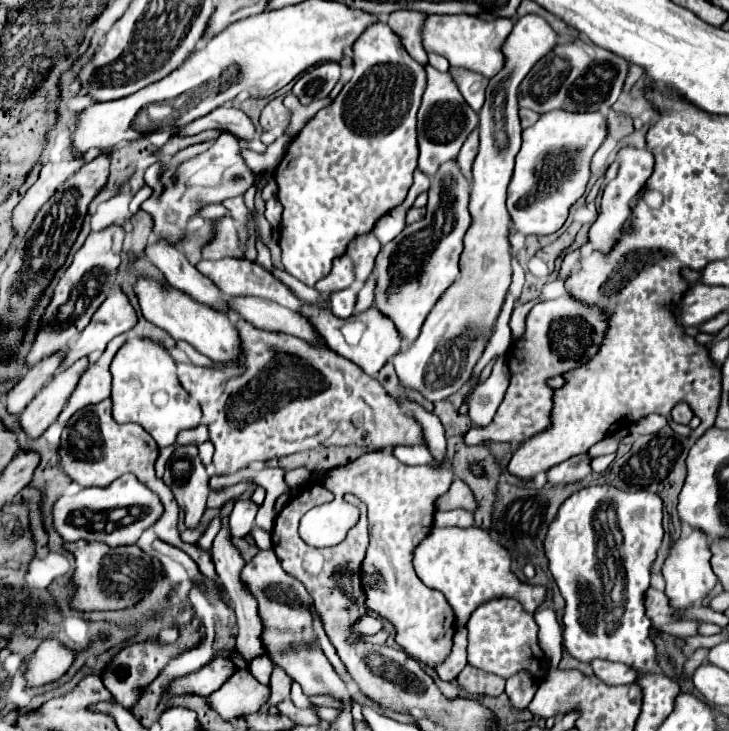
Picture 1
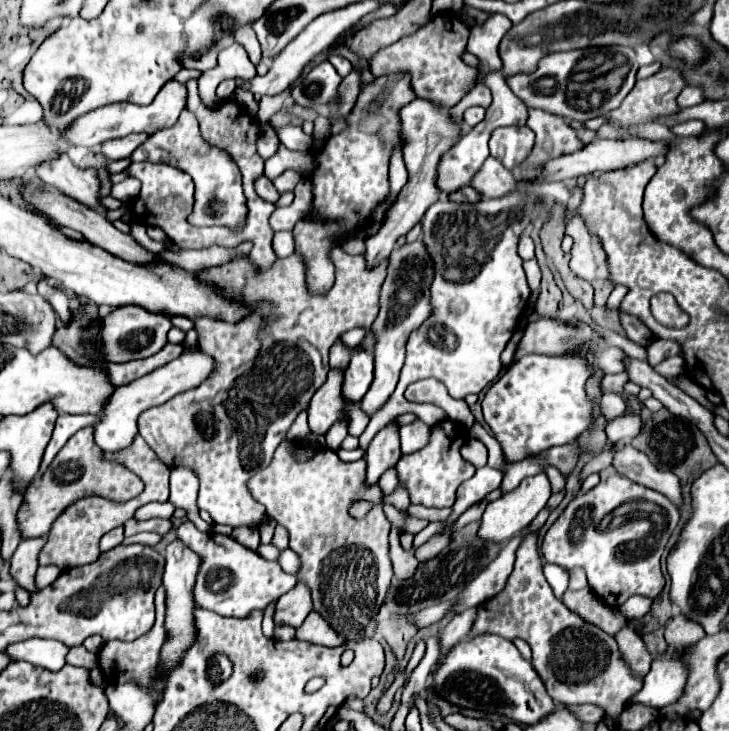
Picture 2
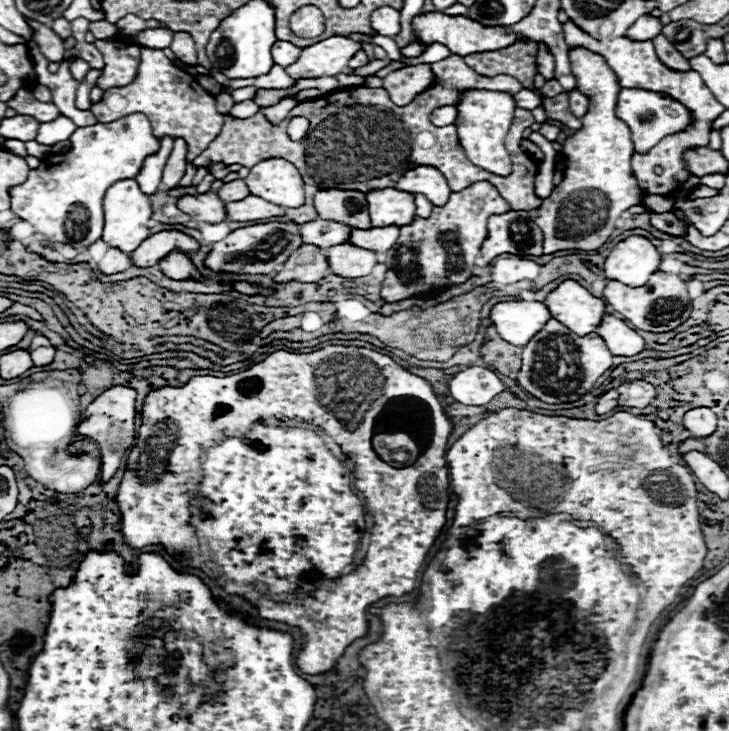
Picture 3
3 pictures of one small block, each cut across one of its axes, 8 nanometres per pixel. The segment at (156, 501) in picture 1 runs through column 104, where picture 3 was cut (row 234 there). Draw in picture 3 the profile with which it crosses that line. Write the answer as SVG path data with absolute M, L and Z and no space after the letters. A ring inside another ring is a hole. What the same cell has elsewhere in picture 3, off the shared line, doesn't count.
M506 212L500 216L490 216L486 224L486 238L482 244L482 258L490 264L500 254L516 256L540 256L544 234L536 226L528 212Z

